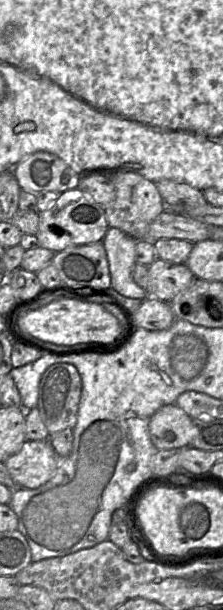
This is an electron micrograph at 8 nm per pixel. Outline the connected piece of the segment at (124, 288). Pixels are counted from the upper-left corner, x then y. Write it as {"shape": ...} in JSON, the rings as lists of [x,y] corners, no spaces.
{"shape":[[[109,228],[103,239],[111,276],[111,288],[128,298],[146,300],[149,296],[133,280],[136,265],[136,242],[134,238],[117,228]]]}

